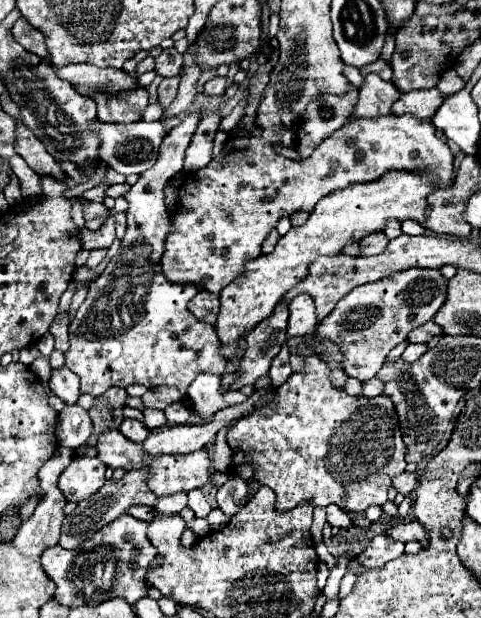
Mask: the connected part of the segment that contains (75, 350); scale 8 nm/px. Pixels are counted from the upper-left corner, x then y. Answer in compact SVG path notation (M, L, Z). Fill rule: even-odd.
M197 114L185 116L163 140L159 148L159 158L153 168L141 174L139 182L131 186L131 190L125 194L125 200L129 202L127 210L127 232L121 240L121 252L115 254L101 276L91 284L85 302L77 310L75 320L69 324L69 340L71 348L65 356L65 364L71 372L75 372L81 378L81 392L101 396L111 386L127 388L131 384L143 384L147 388L157 386L175 386L181 394L187 392L189 384L195 380L199 372L209 372L215 376L223 376L225 372L225 358L219 352L219 338L215 334L215 328L211 324L199 322L191 312L187 310L187 302L199 292L193 284L173 284L163 276L161 270L161 256L165 252L165 240L169 236L169 214L167 206L163 202L163 188L177 172L183 168L185 150L197 130L199 124Z

